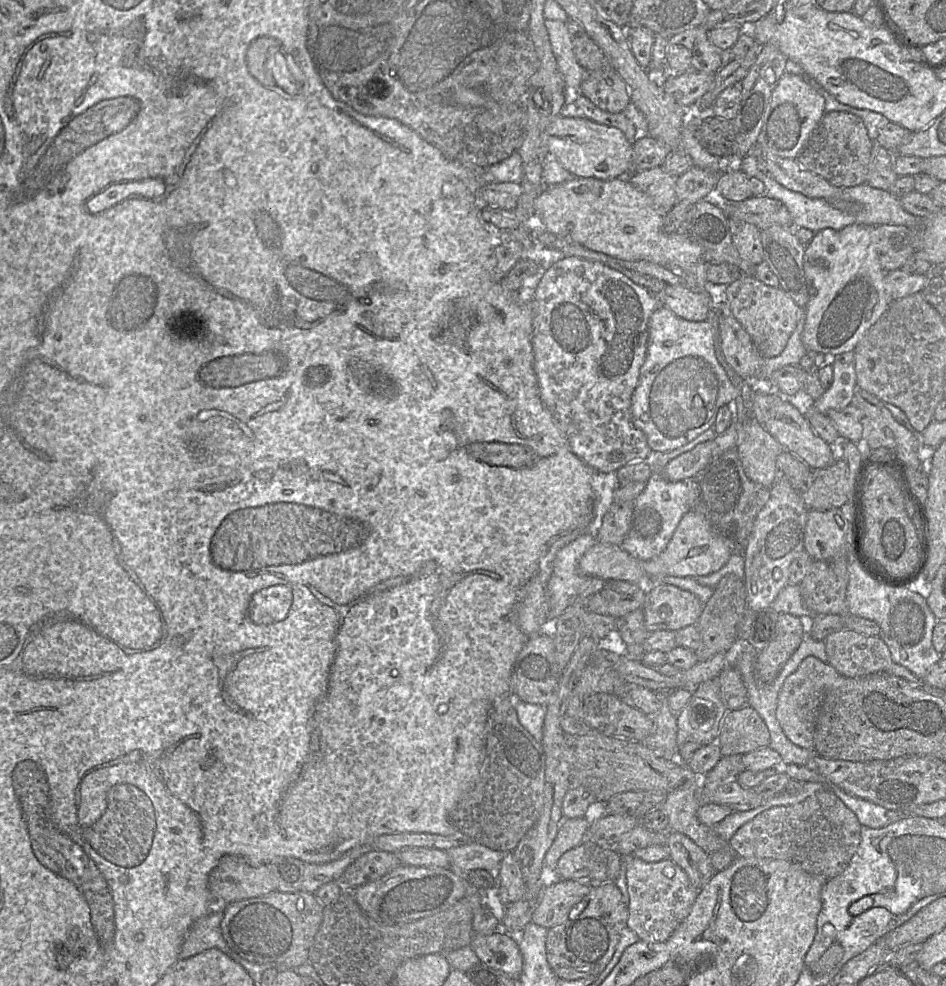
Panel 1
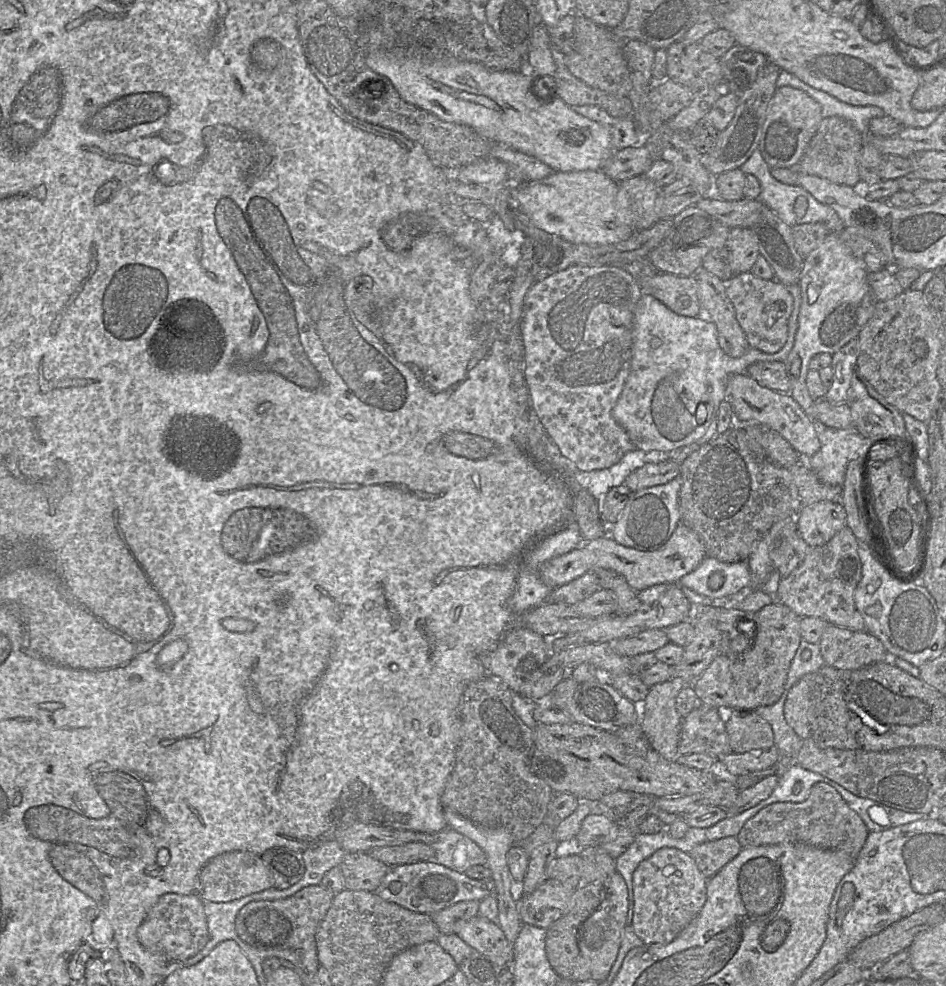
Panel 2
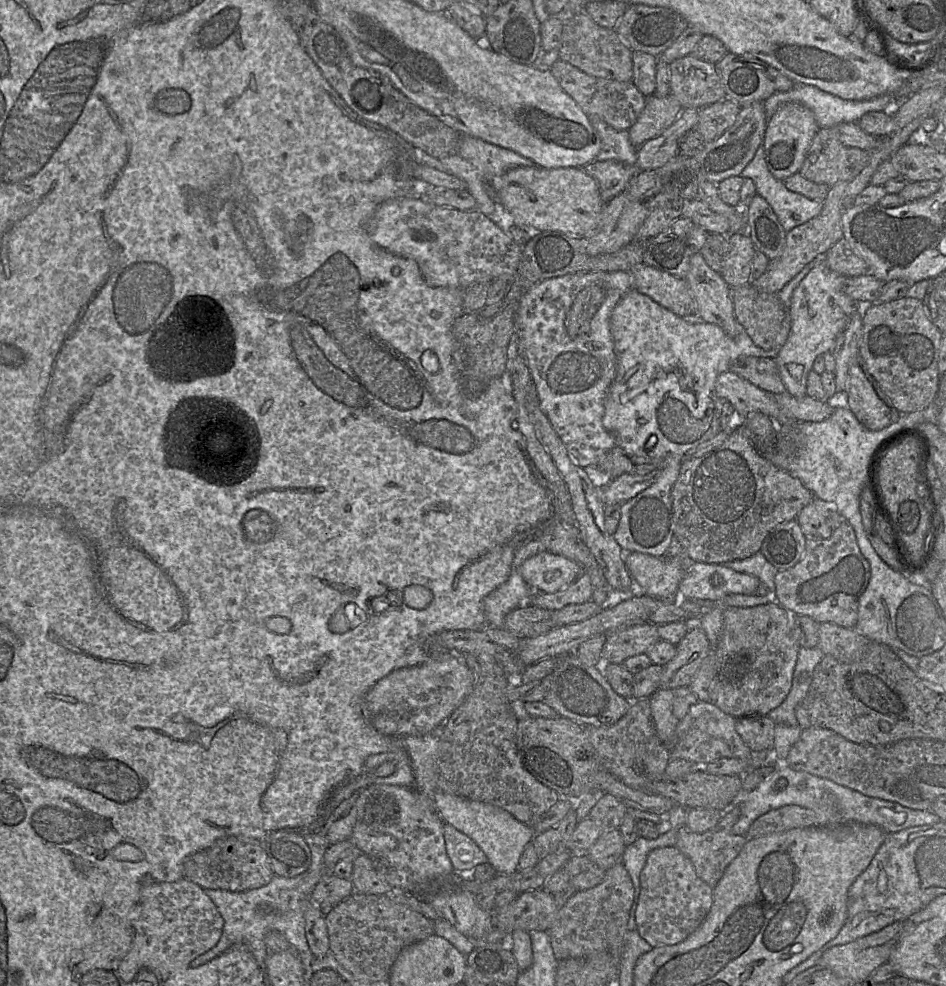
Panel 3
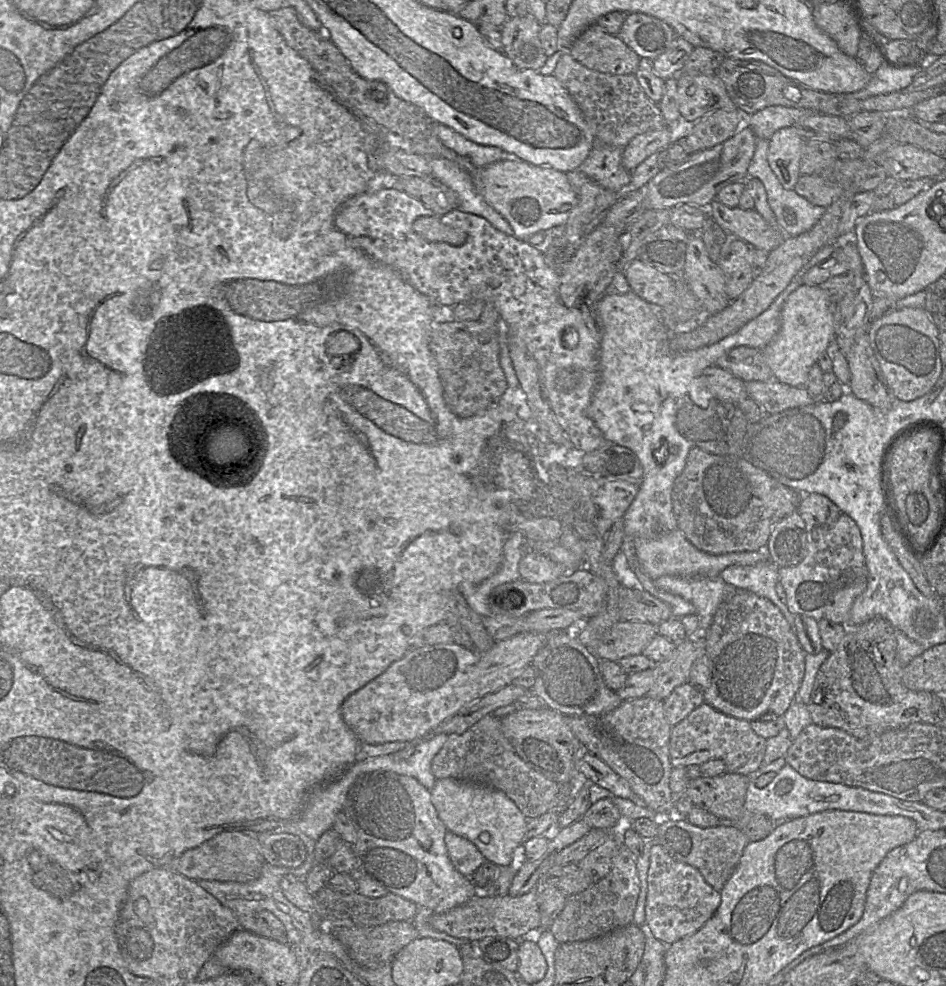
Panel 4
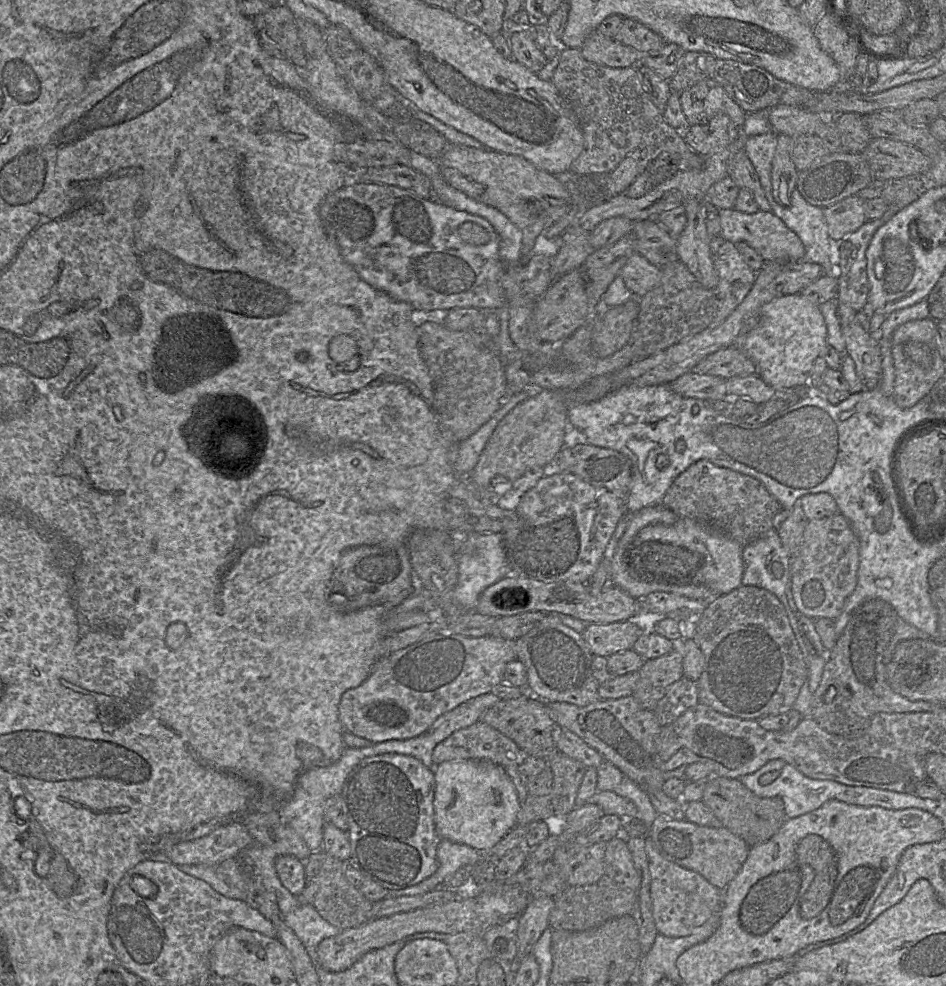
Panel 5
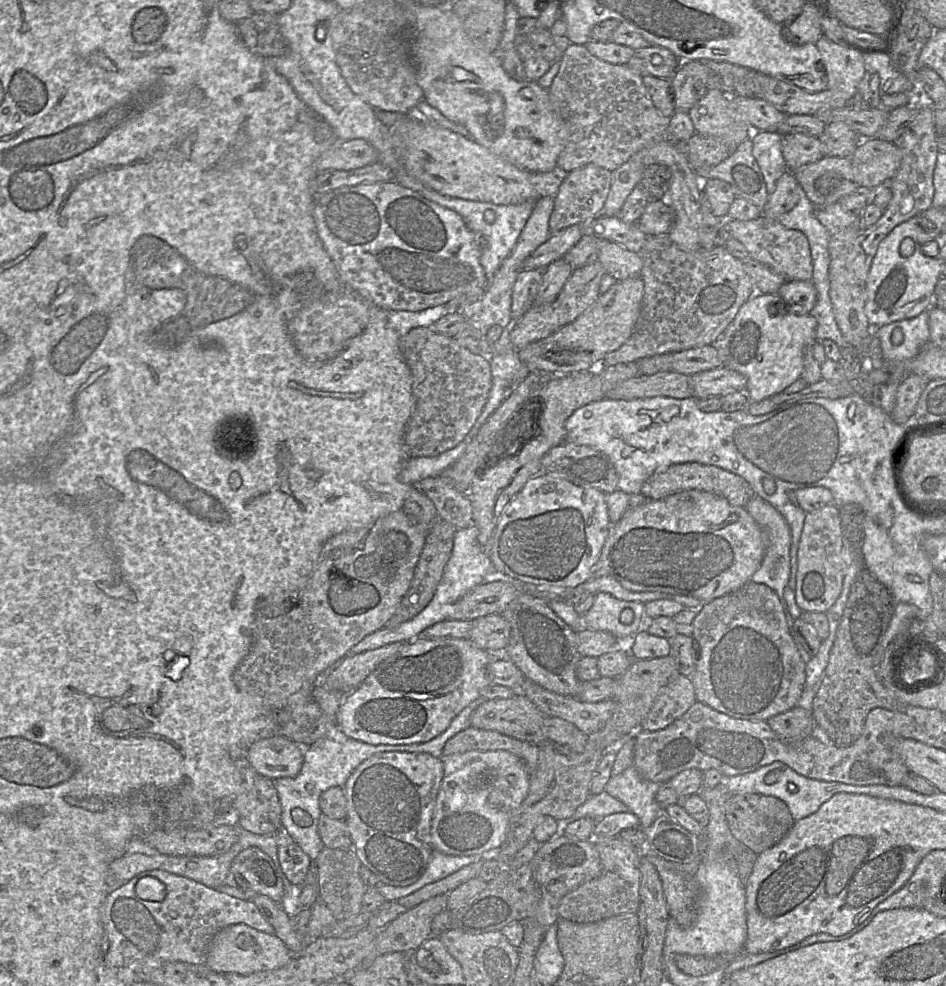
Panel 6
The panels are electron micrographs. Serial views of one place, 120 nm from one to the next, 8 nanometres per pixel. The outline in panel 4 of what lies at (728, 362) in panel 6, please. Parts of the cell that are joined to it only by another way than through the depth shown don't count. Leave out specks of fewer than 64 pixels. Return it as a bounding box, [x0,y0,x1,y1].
[762,284,834,387]

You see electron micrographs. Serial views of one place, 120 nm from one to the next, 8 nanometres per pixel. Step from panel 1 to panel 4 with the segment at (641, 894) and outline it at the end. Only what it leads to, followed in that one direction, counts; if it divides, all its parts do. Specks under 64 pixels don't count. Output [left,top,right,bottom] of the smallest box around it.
[645,845,721,947]

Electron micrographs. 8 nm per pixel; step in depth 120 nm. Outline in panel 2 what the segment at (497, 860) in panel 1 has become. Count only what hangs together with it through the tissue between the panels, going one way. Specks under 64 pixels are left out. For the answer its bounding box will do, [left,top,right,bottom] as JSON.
[430,828,486,873]

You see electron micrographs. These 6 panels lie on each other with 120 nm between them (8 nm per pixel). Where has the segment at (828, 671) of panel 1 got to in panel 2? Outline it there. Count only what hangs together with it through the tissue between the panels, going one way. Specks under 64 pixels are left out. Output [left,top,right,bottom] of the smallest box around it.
[784,673,816,739]

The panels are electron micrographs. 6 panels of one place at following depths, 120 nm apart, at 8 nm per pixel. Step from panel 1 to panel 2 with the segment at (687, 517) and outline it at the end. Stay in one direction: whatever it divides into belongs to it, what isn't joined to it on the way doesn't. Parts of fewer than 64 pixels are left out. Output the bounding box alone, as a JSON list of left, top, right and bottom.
[541,523,705,592]

